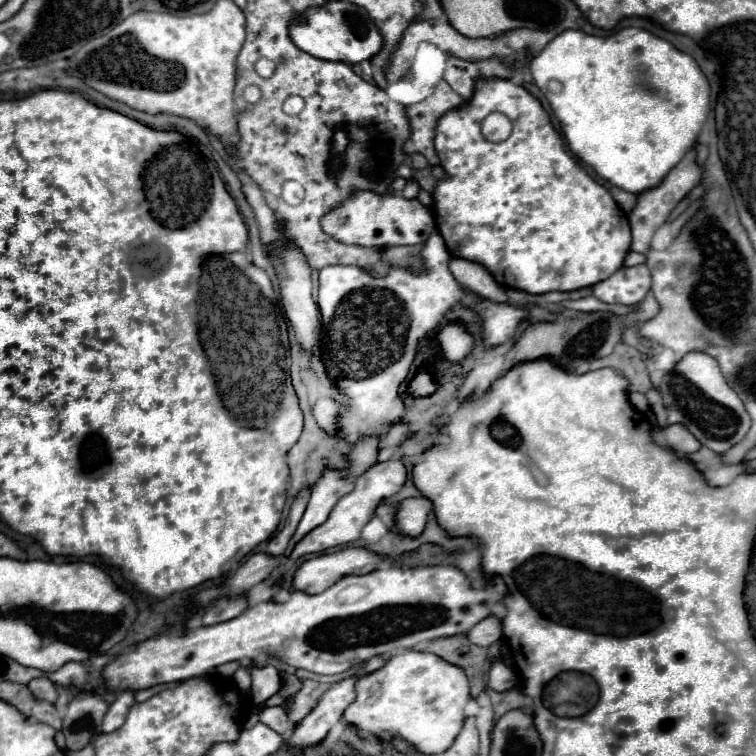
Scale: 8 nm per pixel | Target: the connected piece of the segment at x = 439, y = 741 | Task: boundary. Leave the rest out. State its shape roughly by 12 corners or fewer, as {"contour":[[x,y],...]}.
{"contour":[[402,651],[344,717],[444,753],[470,699],[462,667]]}

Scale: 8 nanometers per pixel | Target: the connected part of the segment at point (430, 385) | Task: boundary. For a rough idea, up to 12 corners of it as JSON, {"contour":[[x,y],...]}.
{"contour":[[418,371],[410,383],[412,395],[432,395],[436,381],[430,373]]}

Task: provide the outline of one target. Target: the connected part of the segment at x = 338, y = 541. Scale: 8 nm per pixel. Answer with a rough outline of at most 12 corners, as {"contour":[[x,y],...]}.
{"contour":[[400,459],[378,463],[336,503],[292,559],[360,537],[384,499],[406,483]]}

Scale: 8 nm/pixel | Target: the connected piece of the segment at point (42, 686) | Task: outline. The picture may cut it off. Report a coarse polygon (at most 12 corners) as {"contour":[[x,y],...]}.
{"contour":[[48,677],[32,679],[28,687],[38,699],[54,703],[58,693]]}

